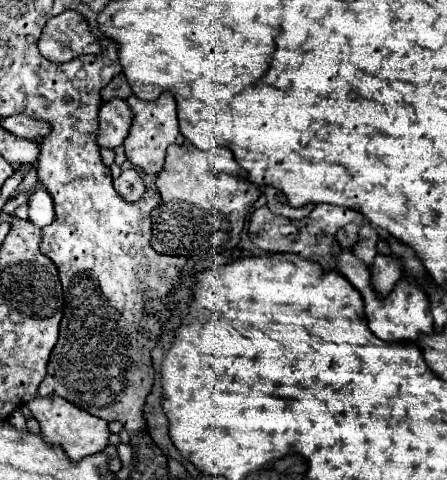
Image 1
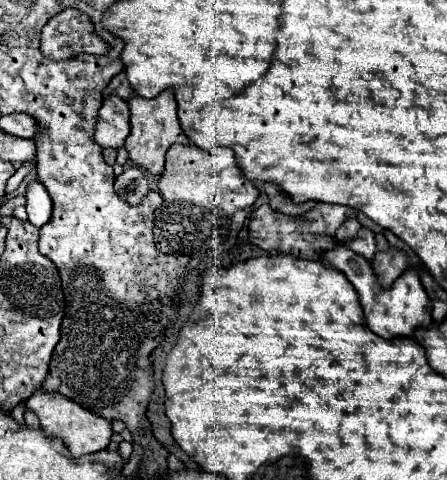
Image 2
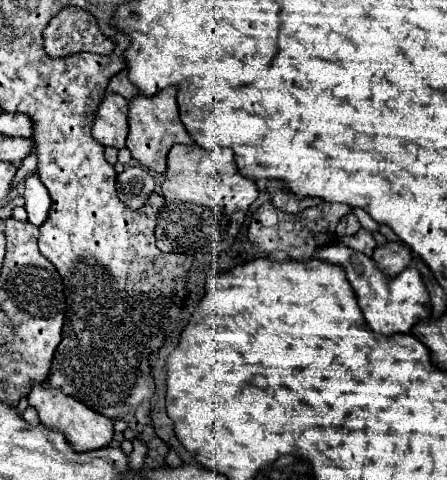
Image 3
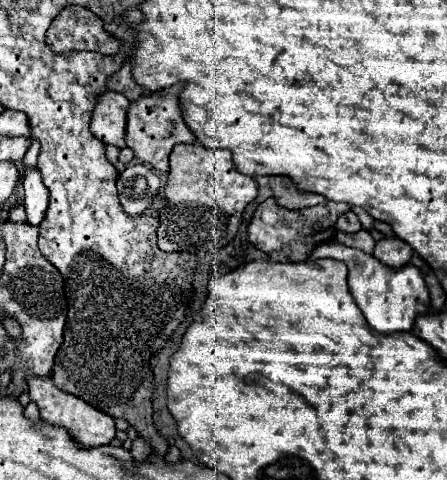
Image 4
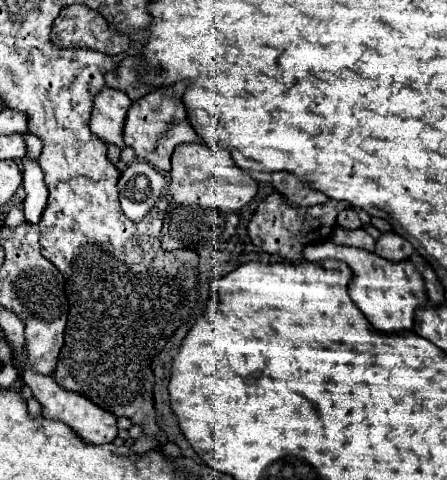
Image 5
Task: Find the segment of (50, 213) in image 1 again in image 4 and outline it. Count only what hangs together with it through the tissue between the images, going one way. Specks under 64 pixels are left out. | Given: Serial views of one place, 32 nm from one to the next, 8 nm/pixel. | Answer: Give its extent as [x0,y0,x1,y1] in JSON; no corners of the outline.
[22,166,48,224]

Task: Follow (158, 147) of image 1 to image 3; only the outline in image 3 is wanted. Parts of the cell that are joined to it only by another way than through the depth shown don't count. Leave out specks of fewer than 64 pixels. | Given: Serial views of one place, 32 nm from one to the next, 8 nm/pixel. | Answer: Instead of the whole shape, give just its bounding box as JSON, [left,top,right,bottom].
[126,86,194,174]

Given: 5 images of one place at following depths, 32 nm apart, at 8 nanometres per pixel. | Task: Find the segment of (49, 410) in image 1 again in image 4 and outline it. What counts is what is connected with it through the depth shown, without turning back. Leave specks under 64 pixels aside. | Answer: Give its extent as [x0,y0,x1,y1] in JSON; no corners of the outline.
[26,376,116,448]

